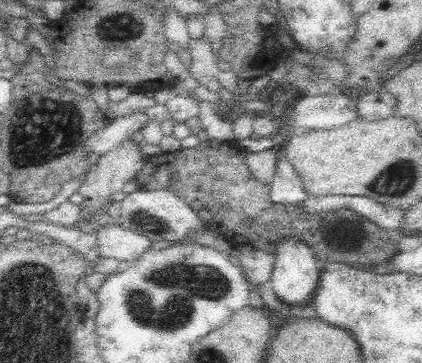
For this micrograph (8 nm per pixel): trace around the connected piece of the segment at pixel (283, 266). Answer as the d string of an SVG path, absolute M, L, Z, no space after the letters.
M284 238L276 244L274 269L271 274L271 285L276 298L286 306L305 306L313 302L314 292L318 288L322 264L314 257L312 249L294 238Z

